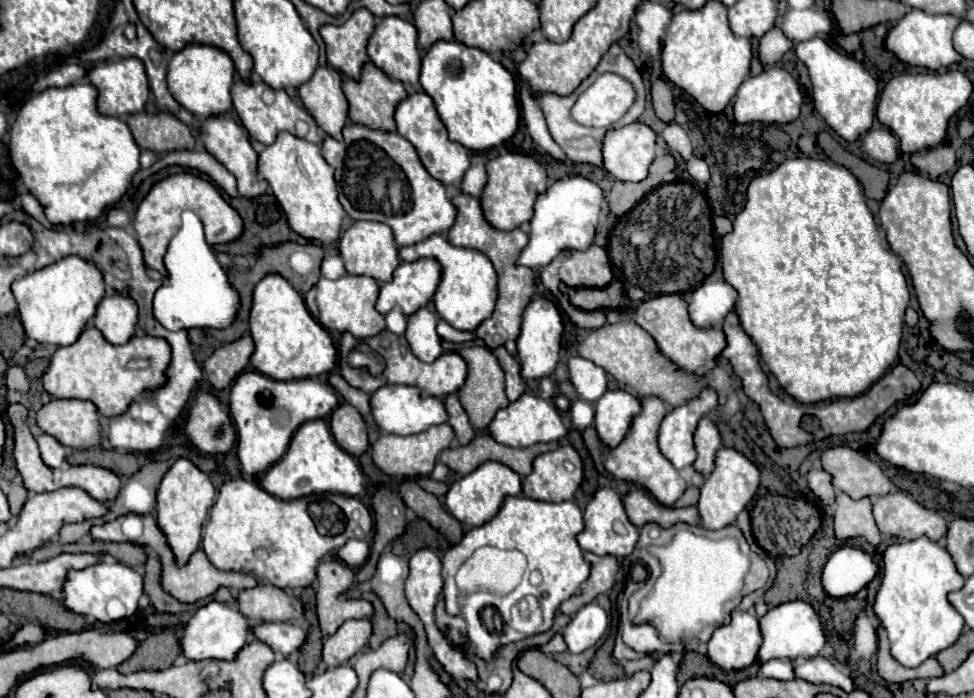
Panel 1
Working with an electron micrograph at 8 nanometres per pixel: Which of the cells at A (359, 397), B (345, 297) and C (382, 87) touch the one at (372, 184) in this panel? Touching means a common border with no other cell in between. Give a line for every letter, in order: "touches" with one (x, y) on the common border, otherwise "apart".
A: apart
B: apart
C: touches (371, 127)

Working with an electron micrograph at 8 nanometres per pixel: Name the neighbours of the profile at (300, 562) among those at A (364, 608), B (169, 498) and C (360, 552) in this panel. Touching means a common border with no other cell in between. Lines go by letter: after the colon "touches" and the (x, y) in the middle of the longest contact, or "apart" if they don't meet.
A: touches (316, 569)
B: touches (206, 518)
C: touches (352, 538)

